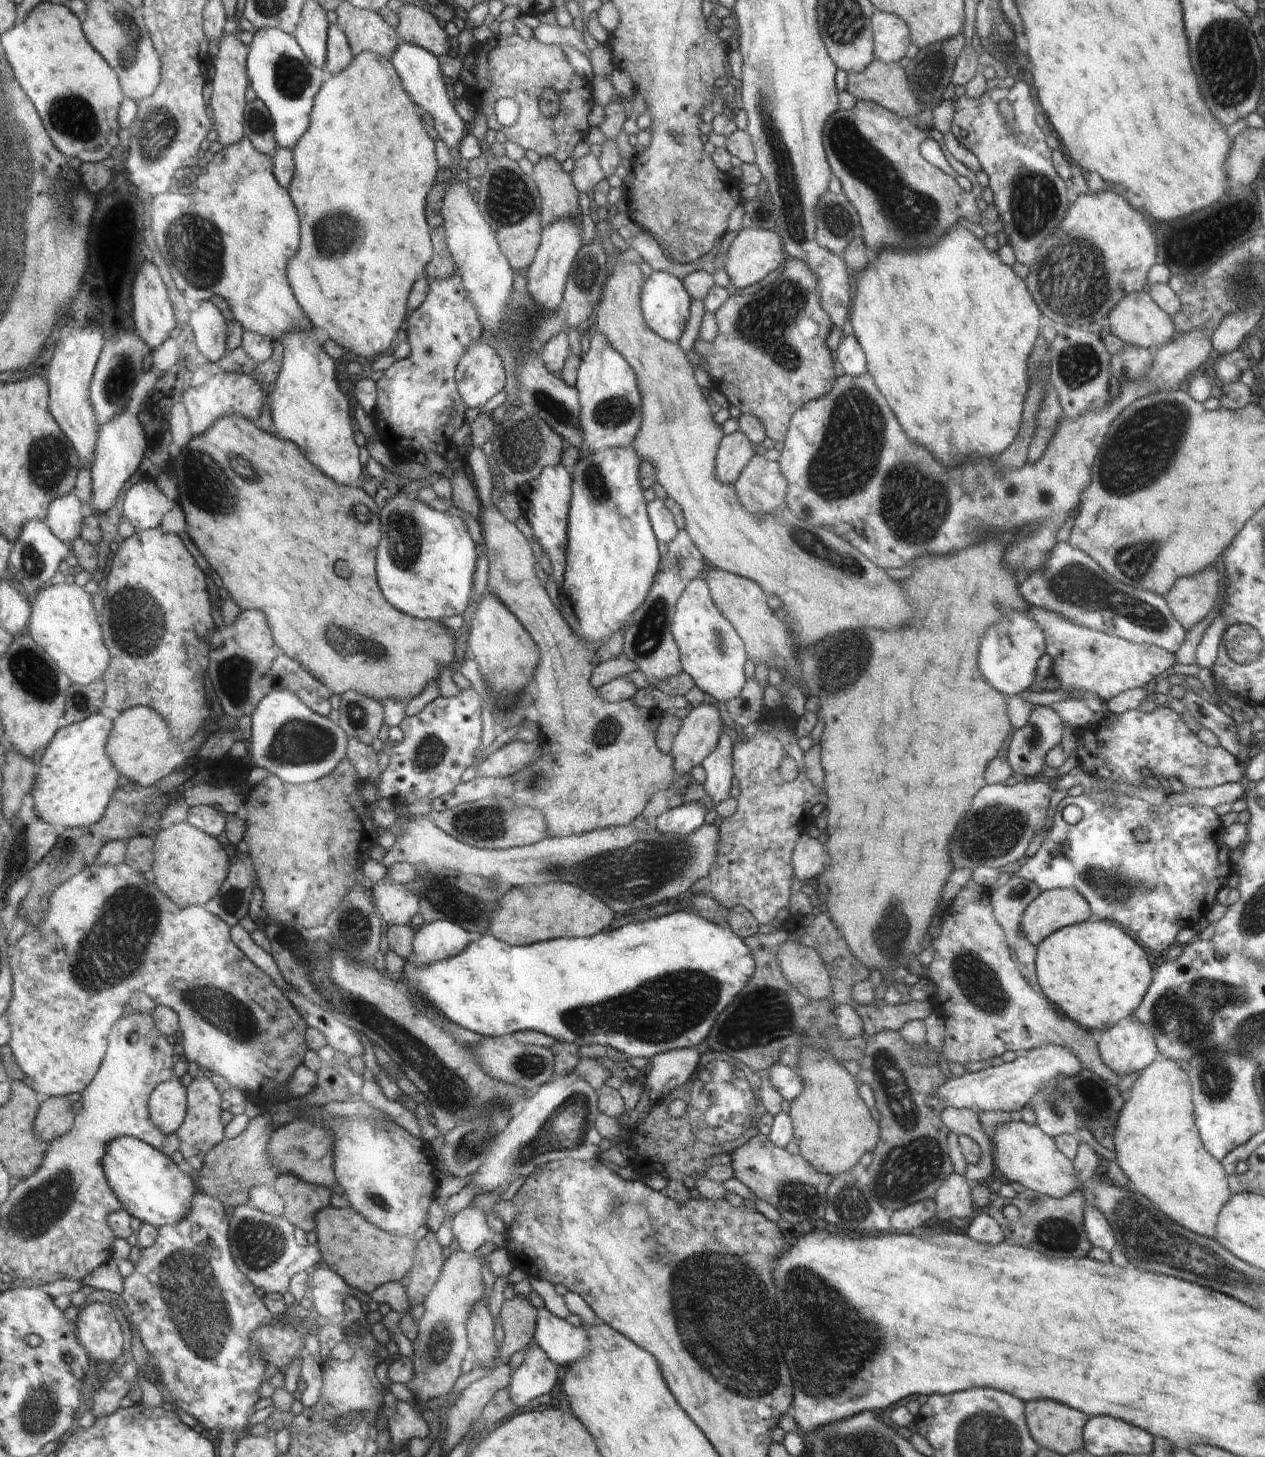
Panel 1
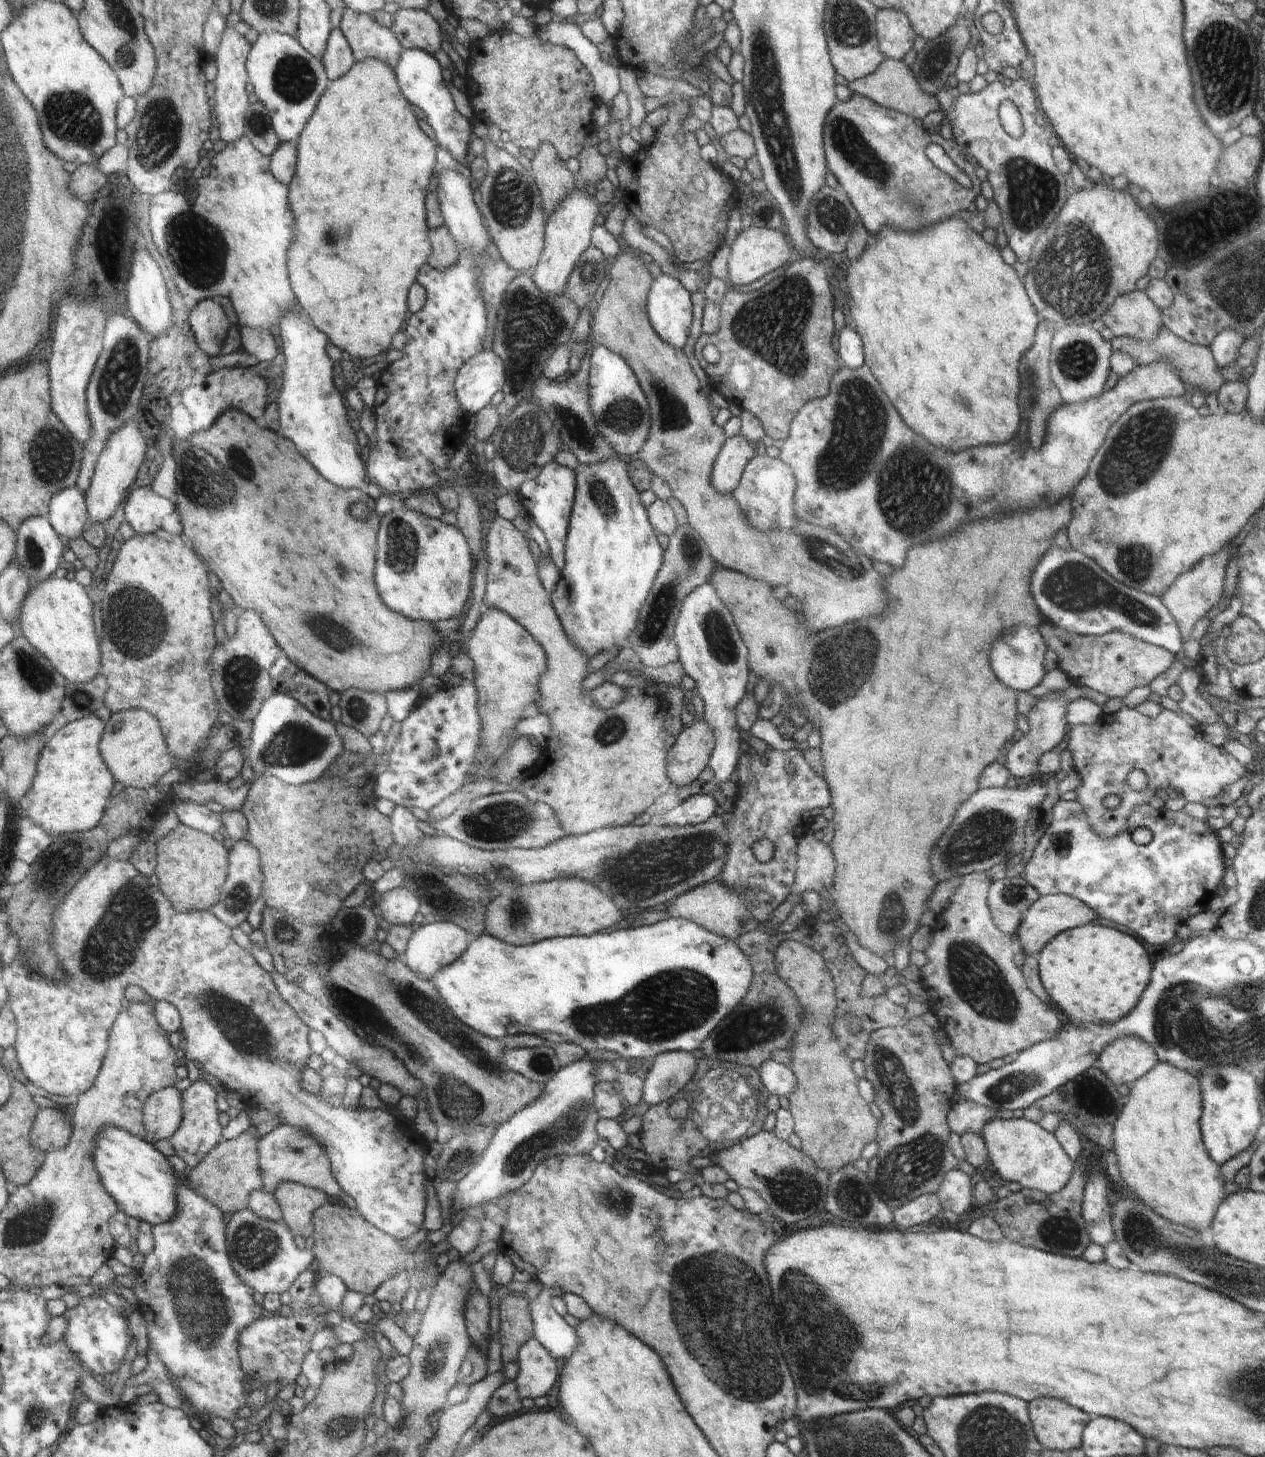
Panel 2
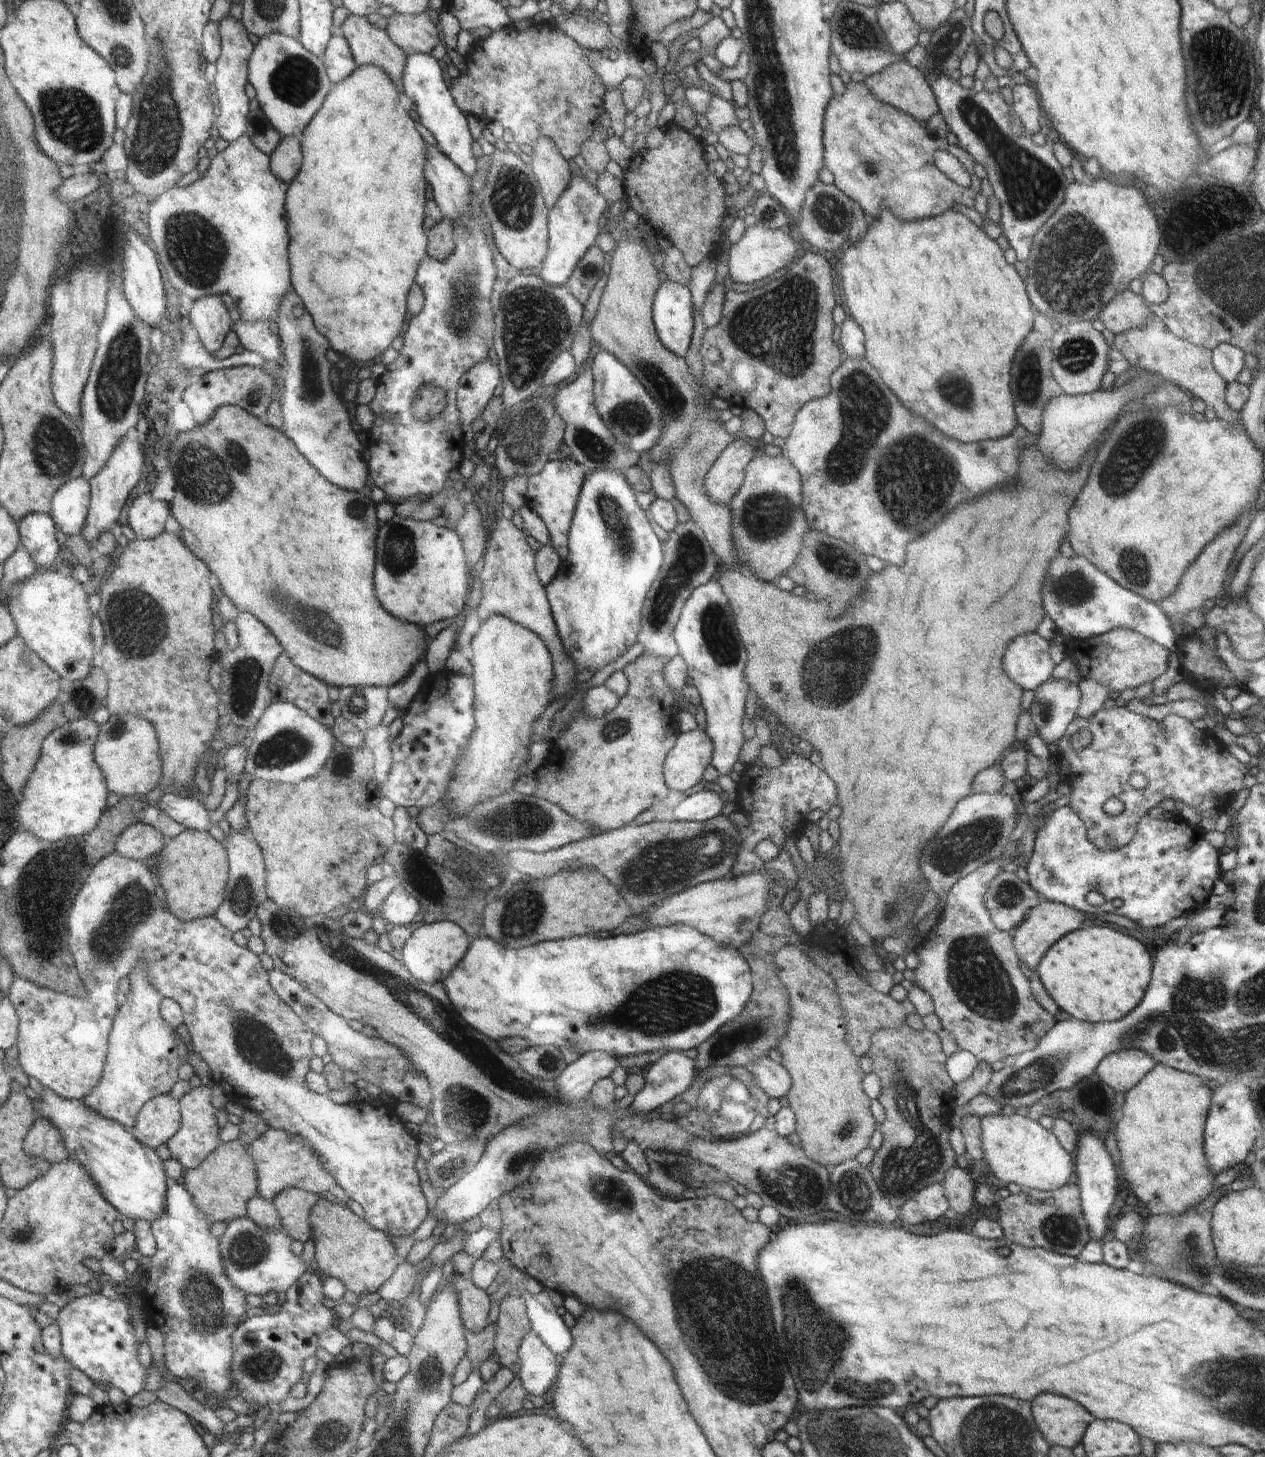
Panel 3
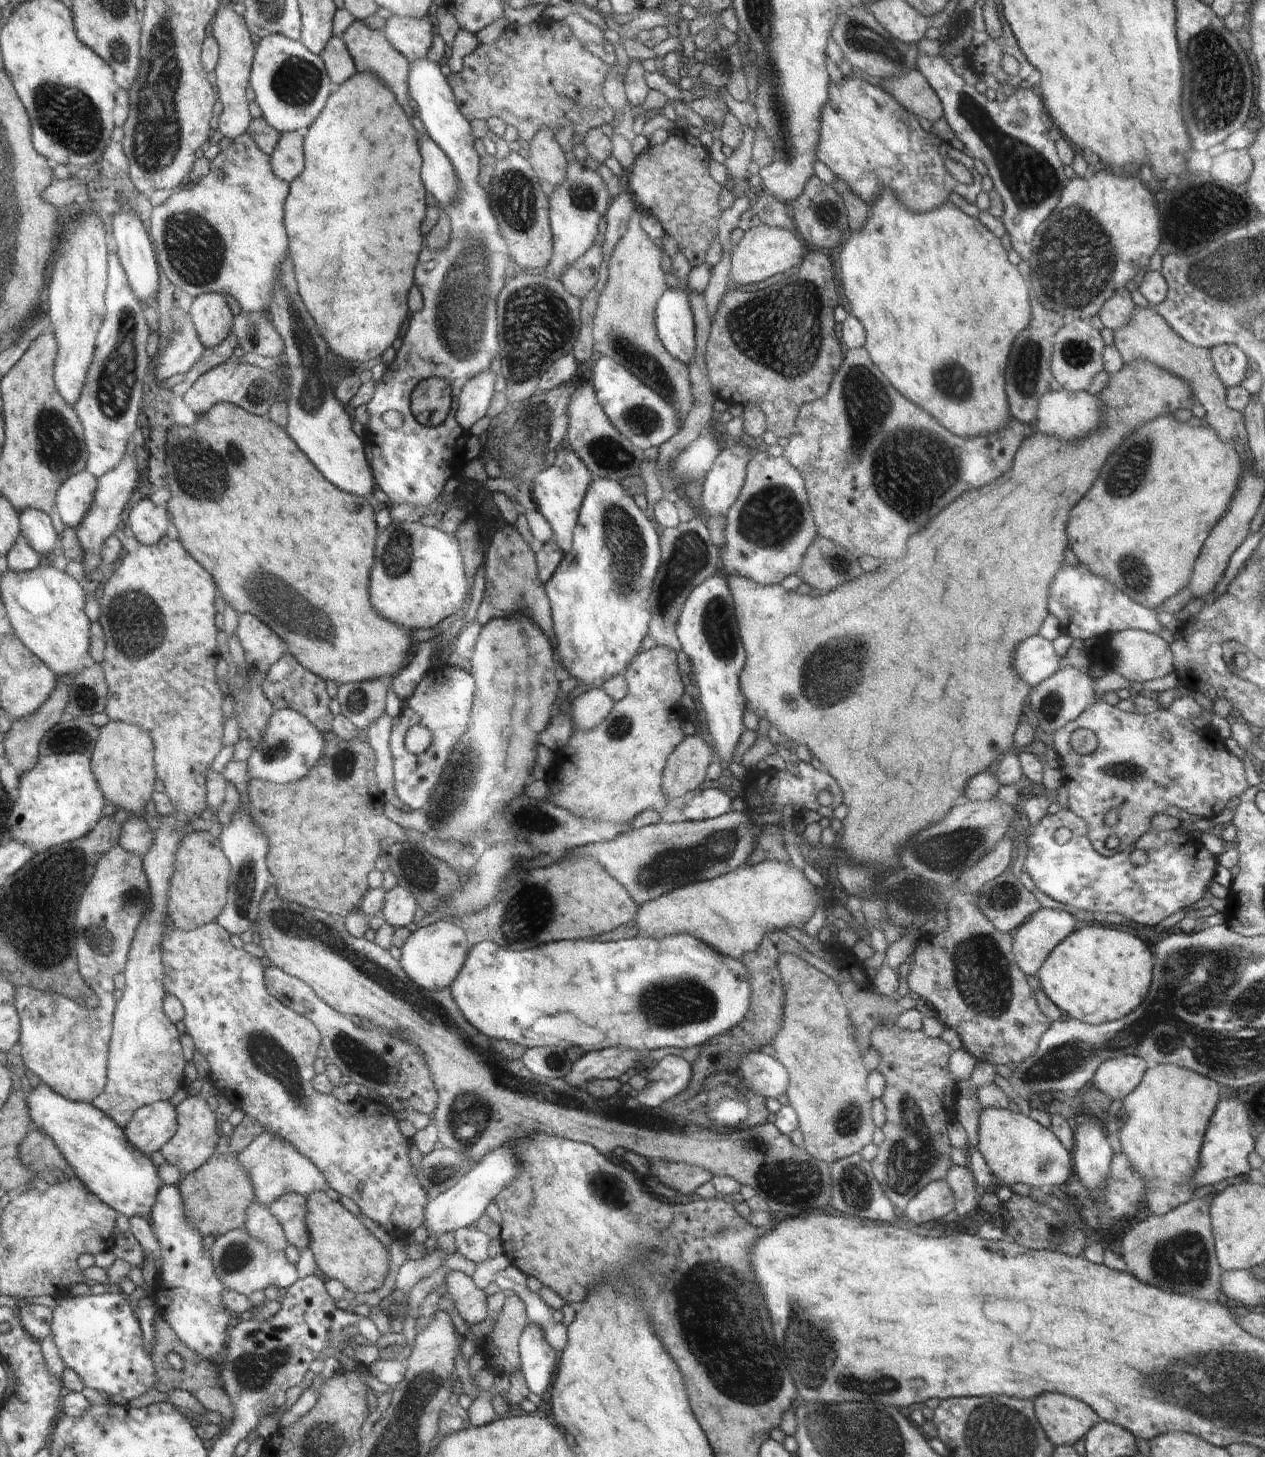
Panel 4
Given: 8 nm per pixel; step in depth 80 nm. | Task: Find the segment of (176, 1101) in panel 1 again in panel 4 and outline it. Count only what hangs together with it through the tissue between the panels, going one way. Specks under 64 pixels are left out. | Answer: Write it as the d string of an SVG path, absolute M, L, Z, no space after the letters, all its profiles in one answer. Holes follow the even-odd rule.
M170 1101L141 1107L125 1128L130 1144L147 1155L158 1152L177 1132L177 1112Z

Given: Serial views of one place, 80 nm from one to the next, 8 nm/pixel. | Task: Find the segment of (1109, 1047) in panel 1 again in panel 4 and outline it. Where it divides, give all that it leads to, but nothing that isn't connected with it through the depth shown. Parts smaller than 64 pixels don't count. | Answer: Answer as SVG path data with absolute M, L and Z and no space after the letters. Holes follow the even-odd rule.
M1136 1055L1105 1060L1096 1069L1093 1084L1114 1100L1123 1100L1140 1084L1150 1065Z

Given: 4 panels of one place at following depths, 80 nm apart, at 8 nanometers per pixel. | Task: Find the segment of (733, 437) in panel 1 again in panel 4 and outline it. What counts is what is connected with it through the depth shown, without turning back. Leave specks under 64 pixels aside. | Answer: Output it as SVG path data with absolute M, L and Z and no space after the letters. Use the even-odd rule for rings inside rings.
M736 443L732 448L722 448L721 454L717 456L716 462L710 467L708 475L704 477L704 488L701 492L701 506L708 517L722 517L725 512L733 506L738 498L745 479L748 464L748 450Z

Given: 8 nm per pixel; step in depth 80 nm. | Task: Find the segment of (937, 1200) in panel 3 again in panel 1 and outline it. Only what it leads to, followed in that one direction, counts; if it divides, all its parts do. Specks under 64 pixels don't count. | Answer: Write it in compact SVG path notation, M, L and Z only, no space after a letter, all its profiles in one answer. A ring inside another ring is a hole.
M934 1199L922 1200L922 1202L916 1202L912 1206L906 1206L902 1210L896 1210L890 1220L892 1224L892 1232L902 1232L902 1234L912 1233L912 1230L923 1226L924 1222L928 1222L935 1217L936 1204Z

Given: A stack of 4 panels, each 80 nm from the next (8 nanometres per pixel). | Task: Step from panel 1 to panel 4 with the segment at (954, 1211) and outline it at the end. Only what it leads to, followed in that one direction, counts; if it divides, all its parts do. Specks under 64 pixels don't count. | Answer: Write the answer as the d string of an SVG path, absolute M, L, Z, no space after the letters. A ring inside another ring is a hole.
M953 1163L944 1179L953 1188L957 1214L966 1214L976 1208L976 1199L978 1198L976 1190L974 1190L976 1186L974 1186L972 1171L968 1170L968 1165L960 1166Z

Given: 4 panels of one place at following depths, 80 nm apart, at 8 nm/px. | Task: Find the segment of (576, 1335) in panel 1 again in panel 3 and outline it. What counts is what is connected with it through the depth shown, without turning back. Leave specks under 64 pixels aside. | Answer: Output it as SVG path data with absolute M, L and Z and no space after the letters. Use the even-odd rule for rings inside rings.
M514 1268L509 1274L509 1280L518 1286L517 1292L522 1294L529 1319L533 1321L534 1332L545 1342L552 1352L558 1352L560 1358L570 1348L572 1335L569 1328L556 1313L556 1307L548 1296L541 1291L536 1294L524 1290L526 1274Z

